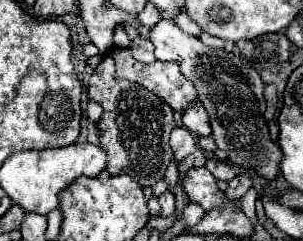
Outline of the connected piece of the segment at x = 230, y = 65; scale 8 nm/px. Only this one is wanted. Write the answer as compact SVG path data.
M161 19L155 27L151 27L149 39L155 45L155 57L159 61L177 61L181 69L187 69L187 79L193 81L199 93L199 101L209 113L213 127L211 135L217 147L227 151L229 161L243 169L257 171L263 179L275 179L279 175L281 149L269 139L269 129L263 121L265 83L261 81L253 65L235 53L227 55L227 51L223 49L203 45L197 37L183 33L175 25L175 21Z

